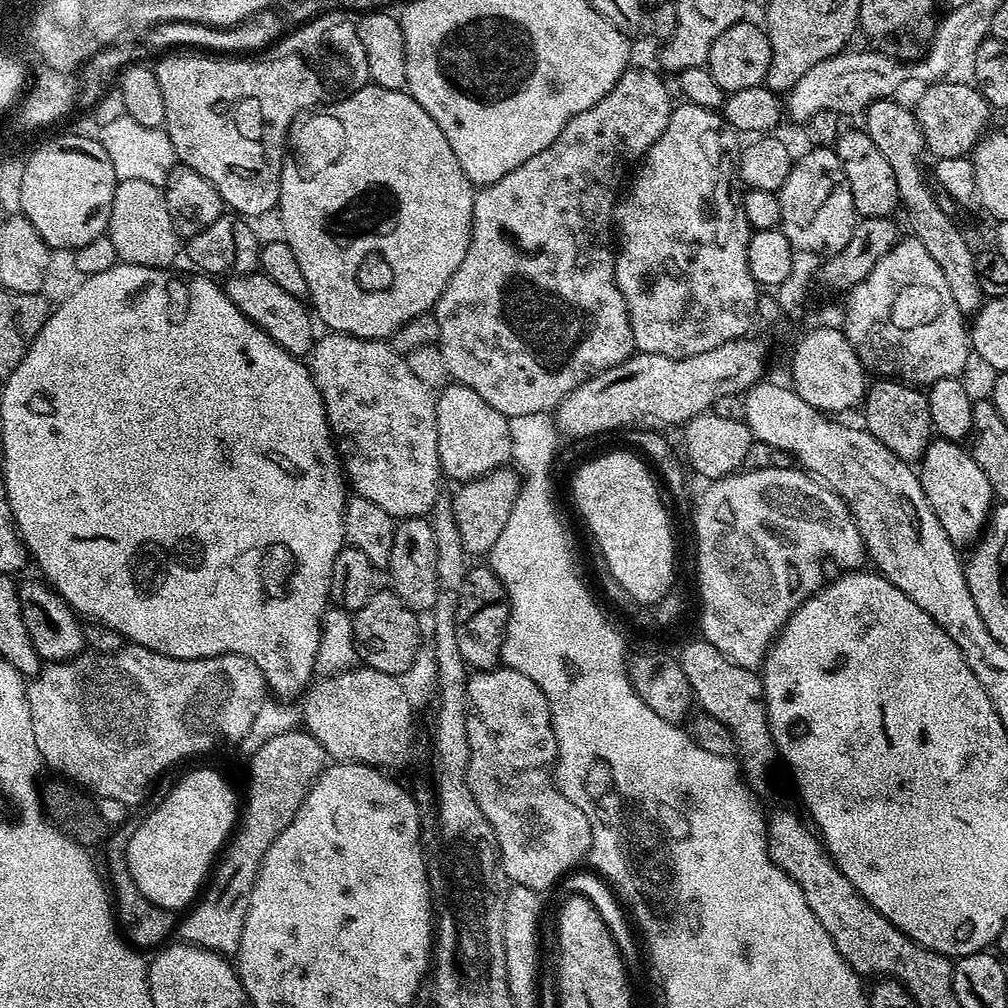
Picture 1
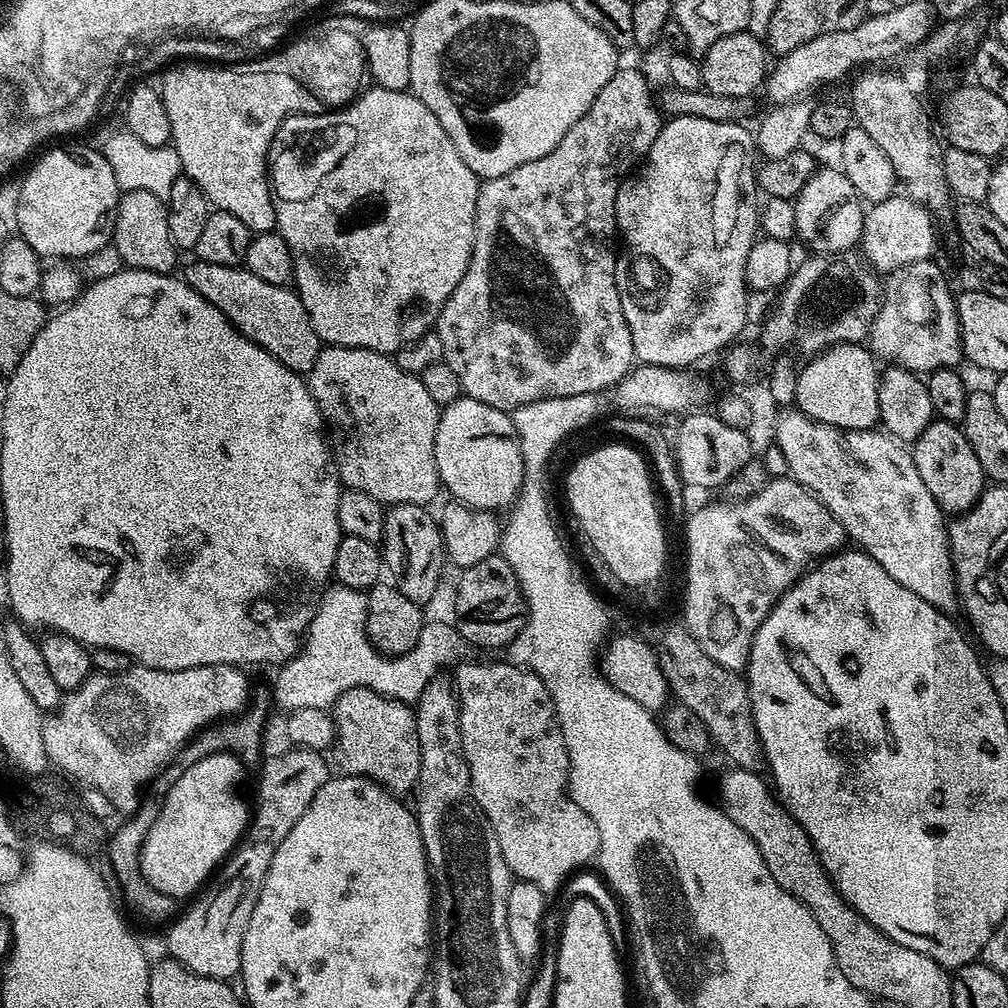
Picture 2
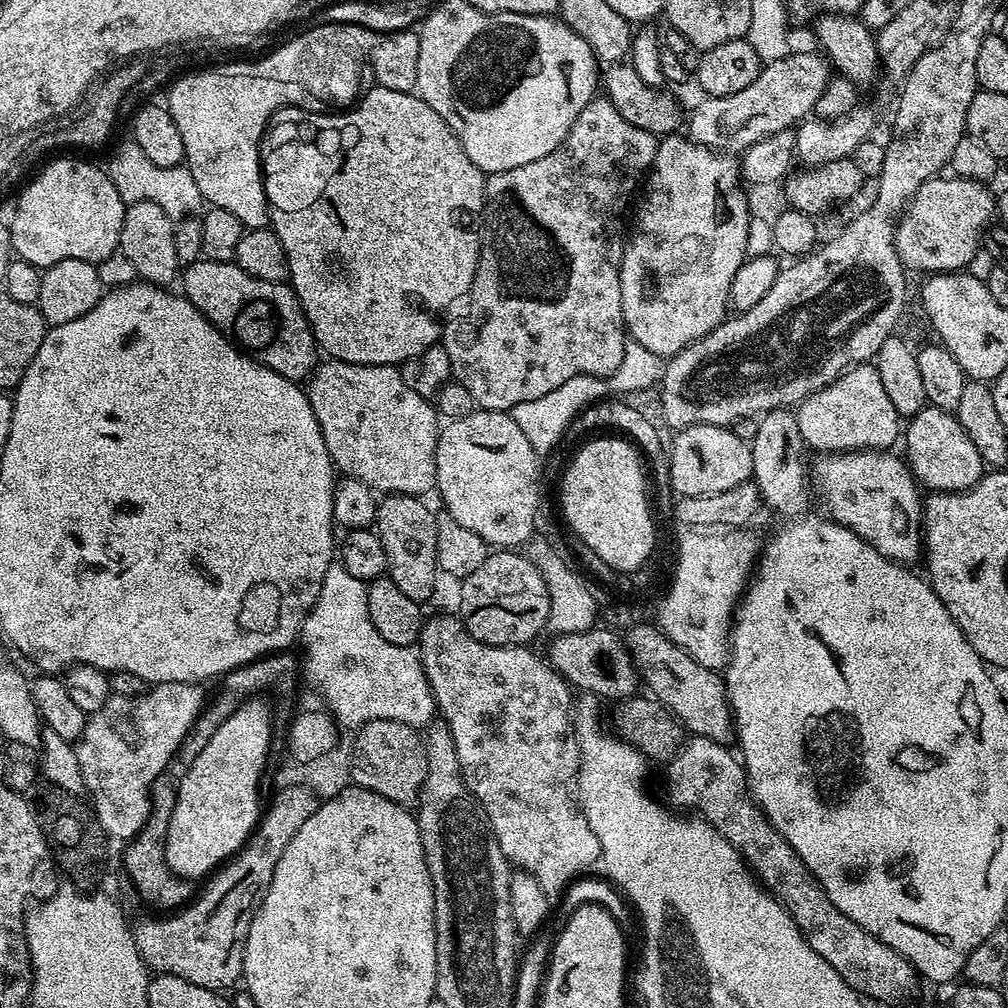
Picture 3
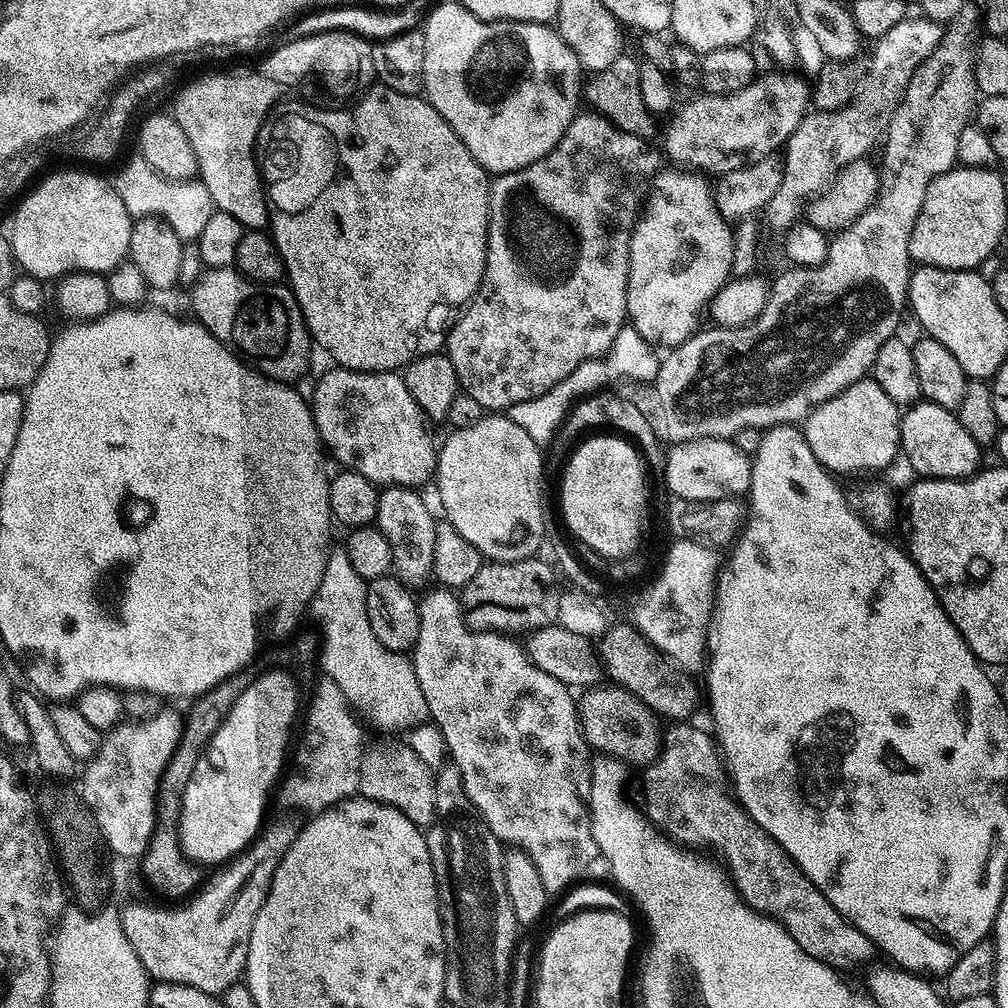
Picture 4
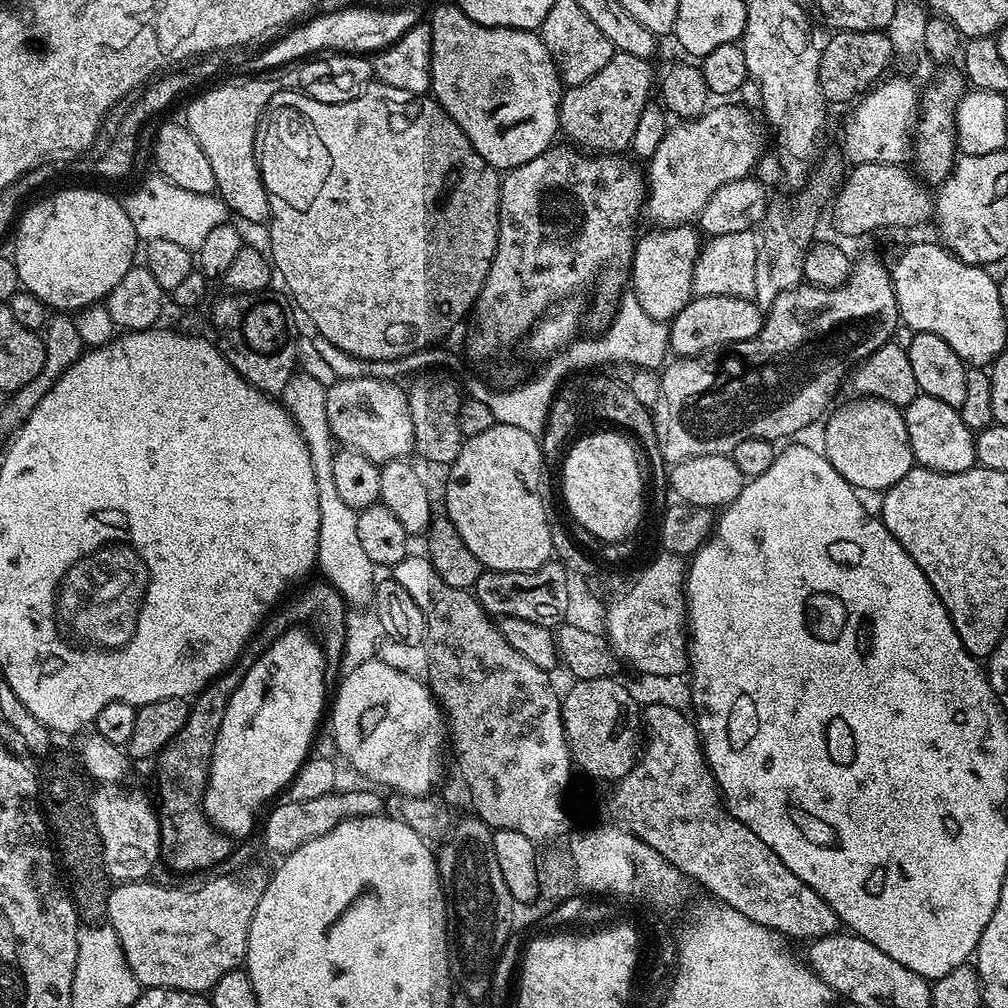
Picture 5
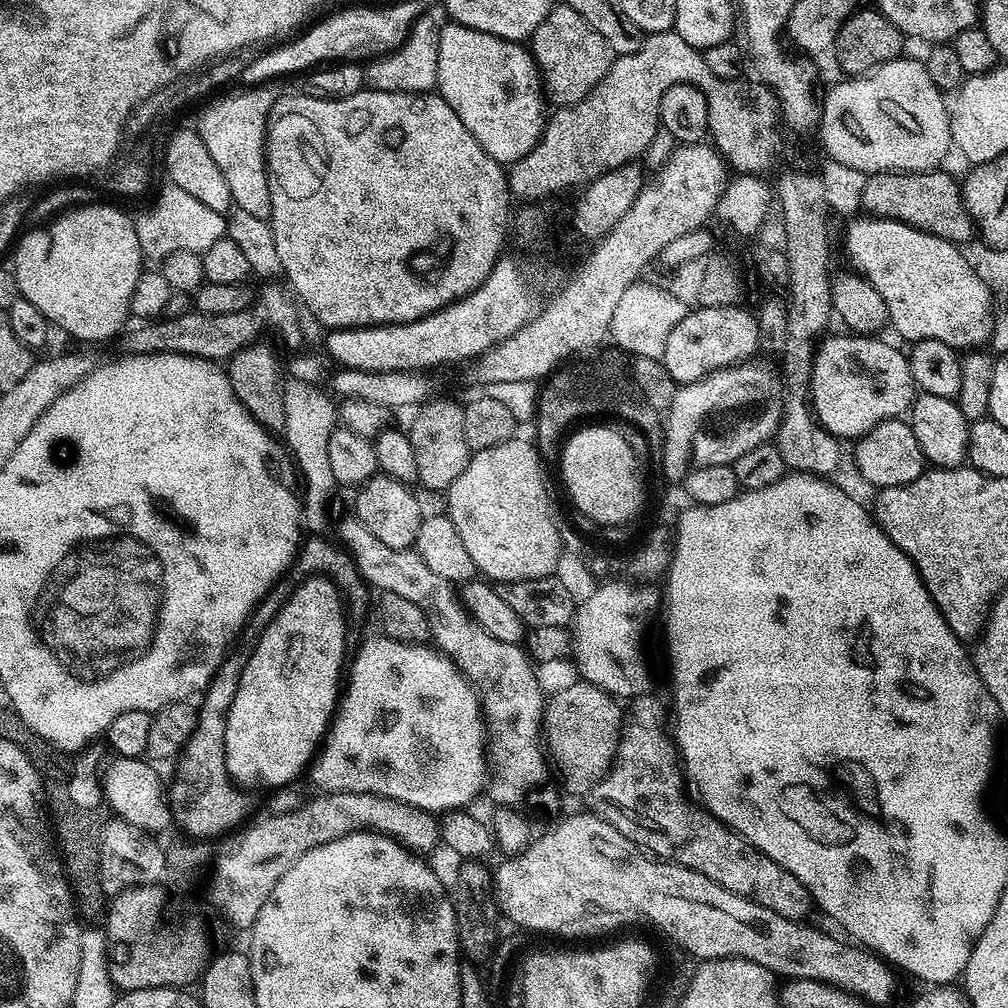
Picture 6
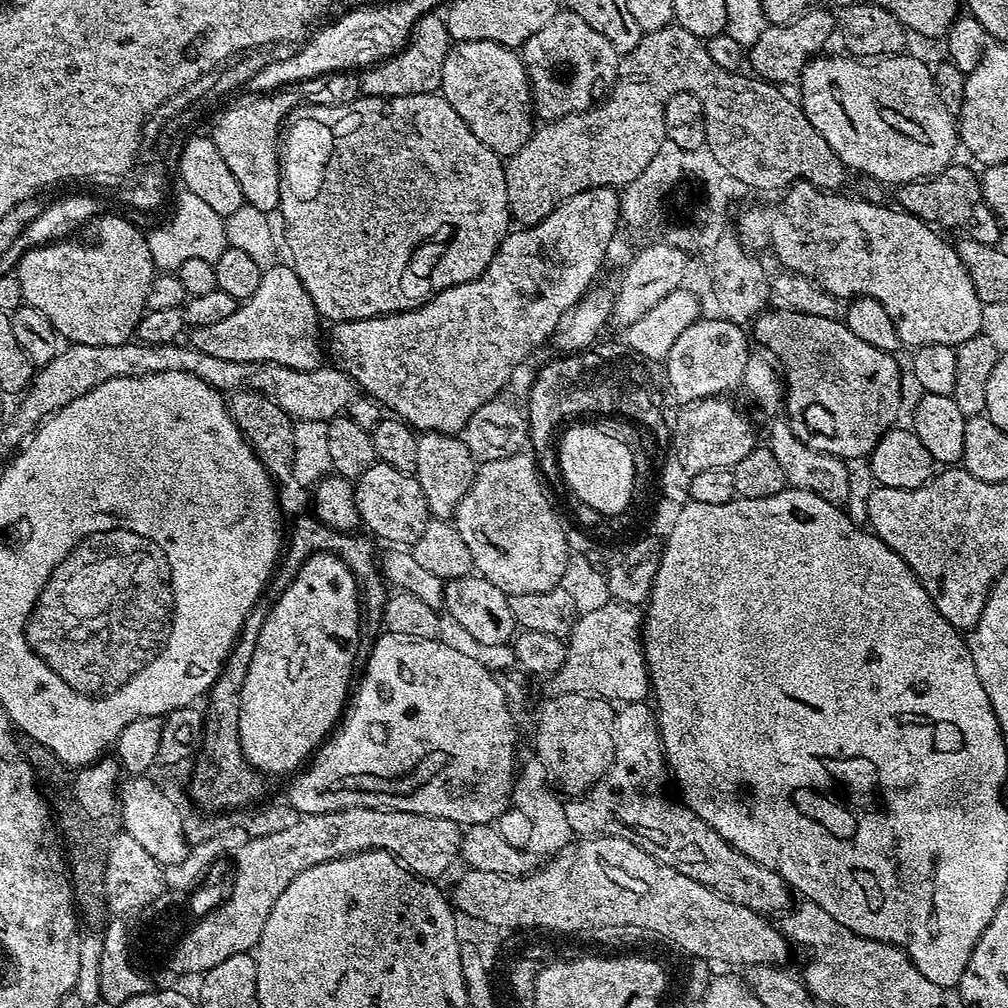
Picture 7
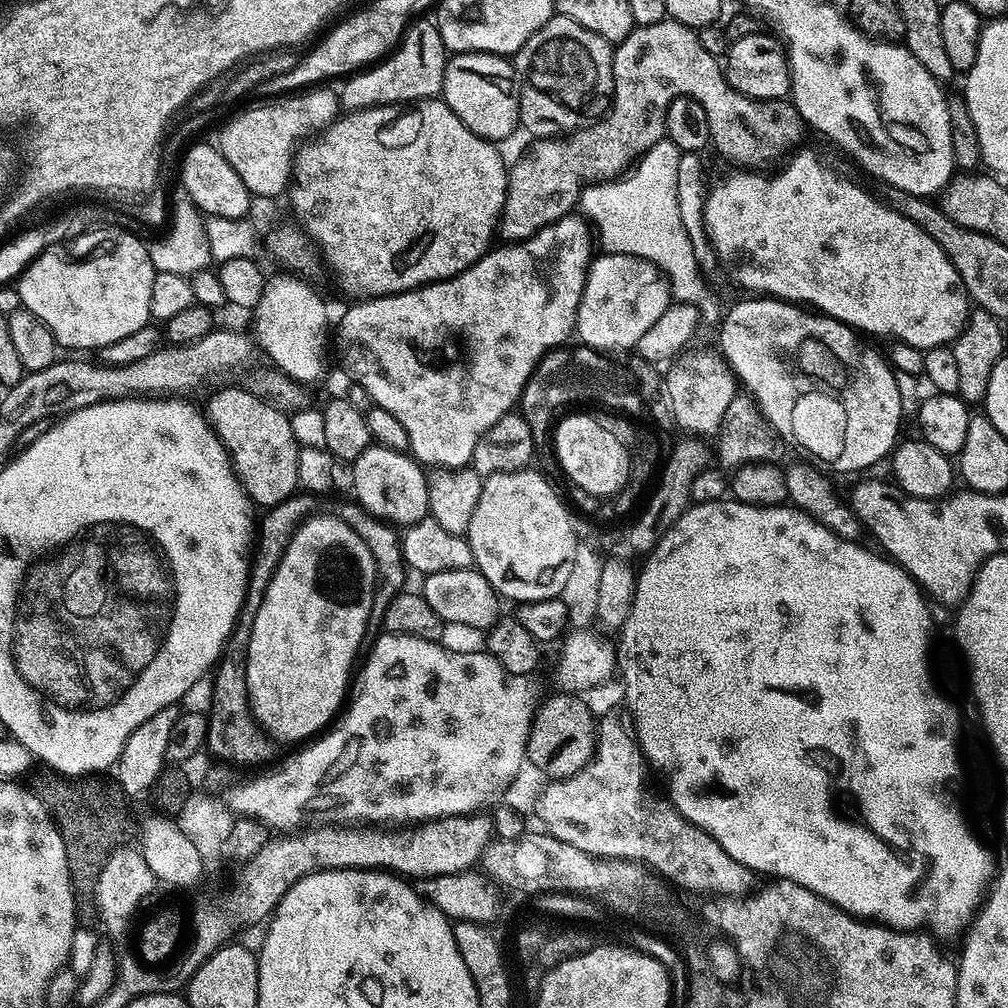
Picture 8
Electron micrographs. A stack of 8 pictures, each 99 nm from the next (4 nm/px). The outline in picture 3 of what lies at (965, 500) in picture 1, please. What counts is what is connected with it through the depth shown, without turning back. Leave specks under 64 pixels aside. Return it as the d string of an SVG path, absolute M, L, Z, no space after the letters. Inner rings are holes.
M925 406L907 421L902 432L902 444L903 440L904 448L908 451L906 463L913 477L932 492L964 492L973 488L985 475L984 459L978 454L974 442L966 438L966 430L962 430L951 412Z

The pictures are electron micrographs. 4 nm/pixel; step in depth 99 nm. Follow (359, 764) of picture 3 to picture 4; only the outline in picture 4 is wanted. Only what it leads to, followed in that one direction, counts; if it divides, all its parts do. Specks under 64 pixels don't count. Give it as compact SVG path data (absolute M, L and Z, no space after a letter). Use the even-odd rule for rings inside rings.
M384 748L378 752L365 751L361 769L363 771L363 787L360 796L363 799L382 802L386 806L406 814L406 818L410 818L410 822L417 824L421 830L427 830L436 823L438 819L436 814L436 777L433 769L428 769L427 762L414 749Z

